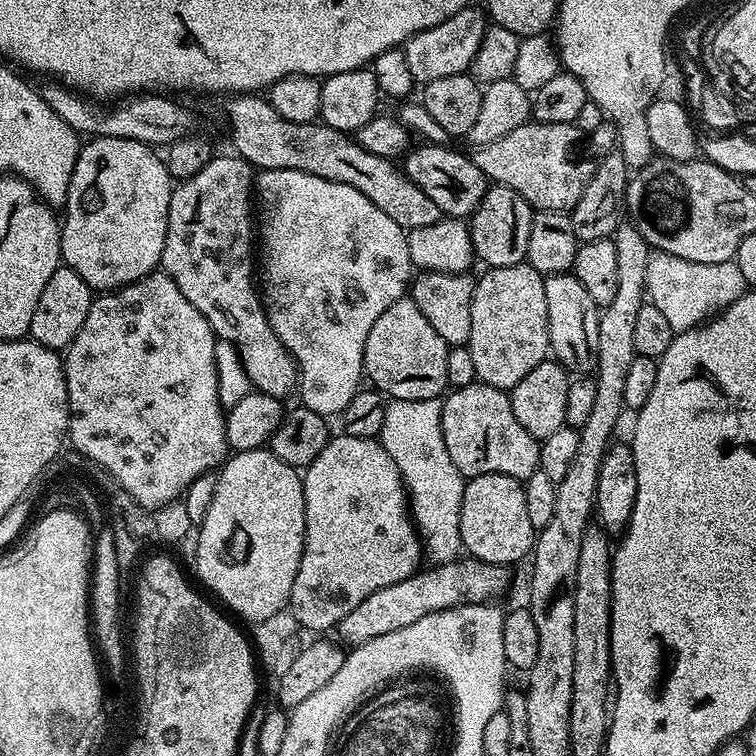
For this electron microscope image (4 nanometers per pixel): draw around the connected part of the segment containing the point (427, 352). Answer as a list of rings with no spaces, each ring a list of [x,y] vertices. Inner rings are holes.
[[[411,298],[399,300],[378,317],[378,322],[374,322],[366,338],[365,377],[371,387],[392,400],[434,400],[443,397],[449,387],[446,374],[449,347],[442,334],[426,322],[422,310],[418,310]]]

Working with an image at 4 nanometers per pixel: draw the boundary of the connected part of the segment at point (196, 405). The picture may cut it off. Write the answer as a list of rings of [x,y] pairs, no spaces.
[[[155,270],[132,284],[97,295],[92,301],[90,310],[86,313],[86,322],[82,322],[82,330],[78,330],[74,342],[69,344],[63,353],[66,394],[68,395],[67,439],[86,459],[93,460],[97,464],[95,466],[97,469],[113,476],[124,487],[126,494],[130,494],[130,498],[134,498],[146,509],[155,510],[164,504],[179,501],[194,482],[194,478],[219,469],[230,455],[224,425],[226,409],[220,403],[218,394],[217,339],[216,331],[212,329],[210,322],[206,322],[206,318],[198,314],[198,309],[187,300],[182,290],[174,286],[172,279],[163,270]]]

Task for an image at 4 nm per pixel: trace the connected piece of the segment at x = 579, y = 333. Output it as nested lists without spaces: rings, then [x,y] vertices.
[[[569,273],[544,277],[548,307],[548,346],[557,364],[572,374],[588,374],[598,362],[598,322],[601,309],[586,294],[582,282]]]

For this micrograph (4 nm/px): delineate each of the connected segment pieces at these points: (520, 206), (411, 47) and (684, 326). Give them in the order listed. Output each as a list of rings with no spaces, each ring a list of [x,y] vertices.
[[[492,184],[470,217],[472,250],[475,259],[479,263],[481,260],[488,268],[505,268],[525,263],[533,211],[532,205],[526,202],[526,198],[510,190],[510,186]]]
[[[469,6],[458,10],[446,22],[430,26],[421,32],[415,32],[404,45],[403,52],[415,83],[423,86],[436,81],[437,78],[450,78],[450,74],[465,74],[471,69],[474,54],[482,46],[482,38],[490,27],[489,17],[483,7]]]
[[[653,251],[648,257],[646,296],[670,321],[673,333],[699,328],[701,324],[713,319],[718,310],[727,308],[749,291],[746,278],[742,278],[742,270],[738,270],[735,259],[711,265],[712,276],[696,276],[696,272],[697,264],[674,254]]]

